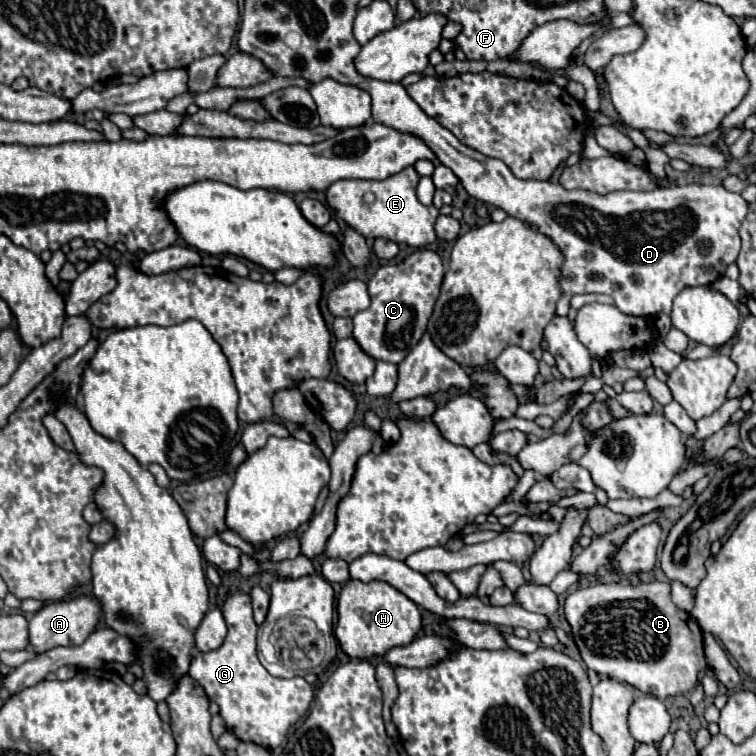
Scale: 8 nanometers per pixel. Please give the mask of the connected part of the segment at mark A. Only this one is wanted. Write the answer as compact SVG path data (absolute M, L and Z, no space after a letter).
M78 596L72 600L58 600L44 604L30 620L30 644L34 652L50 650L52 646L80 646L102 618L102 606L94 596Z

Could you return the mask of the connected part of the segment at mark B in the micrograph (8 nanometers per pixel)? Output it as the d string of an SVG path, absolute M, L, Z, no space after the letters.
M654 580L640 582L636 586L596 584L588 588L578 588L566 598L564 614L572 626L576 646L586 666L618 682L626 682L644 694L652 694L656 698L686 694L688 690L696 688L698 674L706 668L702 630L688 612L680 610L672 602L668 582Z

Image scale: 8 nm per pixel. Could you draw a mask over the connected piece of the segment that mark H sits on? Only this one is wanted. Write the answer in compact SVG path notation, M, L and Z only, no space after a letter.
M360 580L346 582L346 586L340 592L336 610L338 610L338 624L334 628L336 640L340 642L342 652L356 660L384 656L390 648L410 644L420 632L418 606L408 596L380 580L368 584Z

